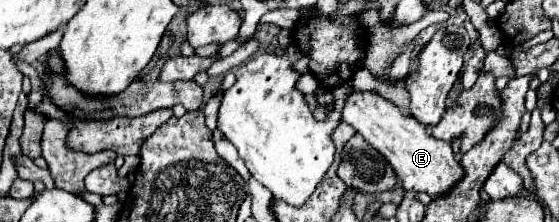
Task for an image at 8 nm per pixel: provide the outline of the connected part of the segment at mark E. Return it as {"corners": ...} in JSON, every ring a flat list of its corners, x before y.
{"corners":[[353,92,343,106,341,118,389,160,407,192,427,192,431,198,441,198,463,178,463,166,447,142,429,136,423,124,401,114,393,102,375,92]]}

